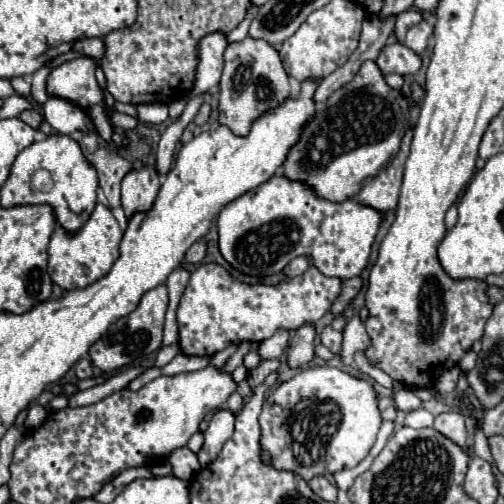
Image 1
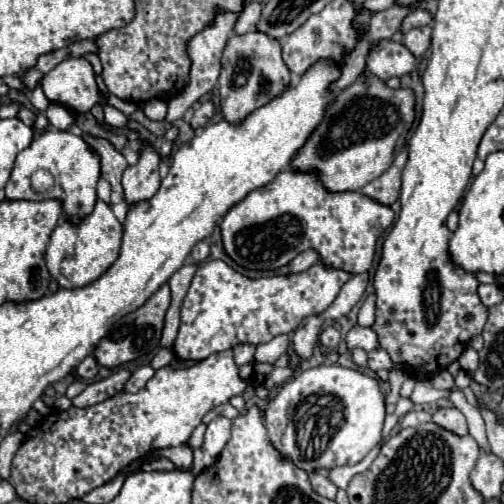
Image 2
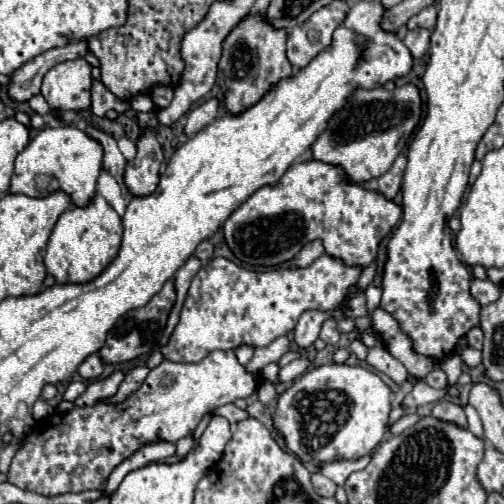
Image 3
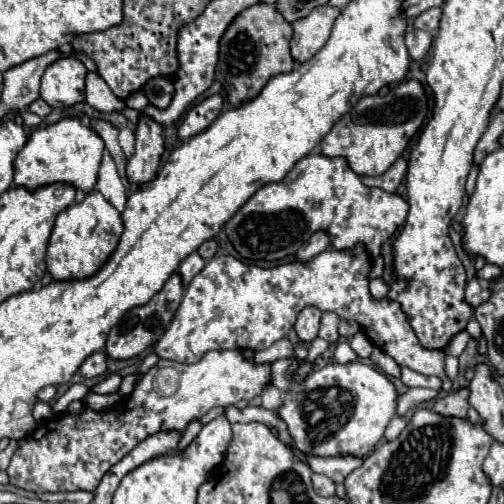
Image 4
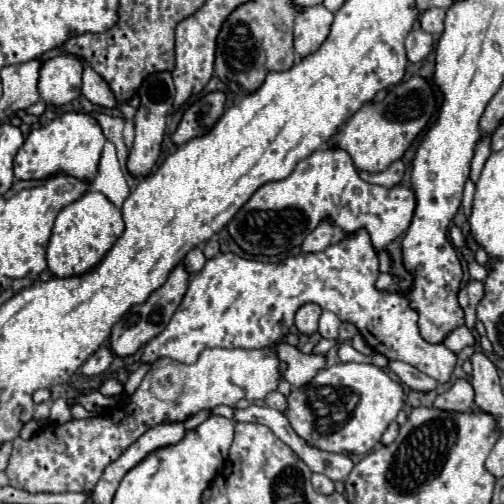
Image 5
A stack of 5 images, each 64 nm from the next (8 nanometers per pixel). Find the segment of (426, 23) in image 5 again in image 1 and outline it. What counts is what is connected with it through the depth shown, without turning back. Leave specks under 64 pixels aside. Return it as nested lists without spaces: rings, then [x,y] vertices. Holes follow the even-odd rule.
[[[406,10],[406,12],[398,14],[398,20],[396,20],[396,38],[398,38],[400,42],[404,42],[404,36],[406,36],[408,28],[420,24],[422,20],[424,20],[424,16],[422,16],[422,12],[418,12],[418,10]]]

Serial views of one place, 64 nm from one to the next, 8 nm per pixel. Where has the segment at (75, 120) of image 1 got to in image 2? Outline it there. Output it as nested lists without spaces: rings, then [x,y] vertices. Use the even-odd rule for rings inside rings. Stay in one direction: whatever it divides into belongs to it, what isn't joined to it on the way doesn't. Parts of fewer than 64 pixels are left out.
[[[50,104],[48,110],[46,110],[46,118],[50,120],[50,124],[54,128],[60,128],[60,130],[66,130],[68,126],[74,124],[74,116],[68,108],[60,106],[60,104]]]

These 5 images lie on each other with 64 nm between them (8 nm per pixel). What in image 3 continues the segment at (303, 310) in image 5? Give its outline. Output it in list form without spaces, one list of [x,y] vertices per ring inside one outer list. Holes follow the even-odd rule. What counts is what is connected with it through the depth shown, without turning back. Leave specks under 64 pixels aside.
[[[306,310],[296,328],[294,328],[294,340],[300,348],[308,348],[314,344],[314,340],[318,338],[318,332],[320,332],[320,326],[326,318],[330,316],[340,316],[340,312],[320,312],[320,310]]]

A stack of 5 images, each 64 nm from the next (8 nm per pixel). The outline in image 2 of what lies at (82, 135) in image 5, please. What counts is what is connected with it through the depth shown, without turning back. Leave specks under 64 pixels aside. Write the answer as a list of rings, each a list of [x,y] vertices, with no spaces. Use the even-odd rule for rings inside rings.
[[[48,128],[16,158],[12,176],[4,188],[8,200],[44,200],[60,198],[64,214],[74,222],[88,216],[96,204],[96,182],[100,178],[100,158],[82,136],[68,130]]]

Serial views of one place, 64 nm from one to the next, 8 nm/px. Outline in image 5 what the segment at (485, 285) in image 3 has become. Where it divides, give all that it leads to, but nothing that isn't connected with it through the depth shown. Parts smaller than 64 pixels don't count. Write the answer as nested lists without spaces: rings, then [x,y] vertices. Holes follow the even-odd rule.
[[[472,282],[458,292],[458,304],[464,310],[464,320],[468,328],[474,328],[476,324],[476,306],[482,300],[482,296],[484,296],[482,282]]]

